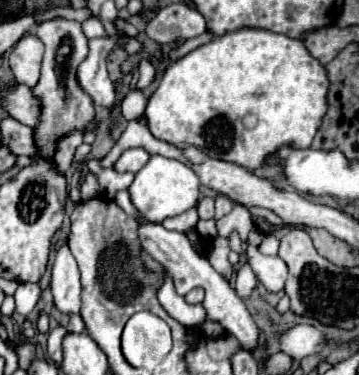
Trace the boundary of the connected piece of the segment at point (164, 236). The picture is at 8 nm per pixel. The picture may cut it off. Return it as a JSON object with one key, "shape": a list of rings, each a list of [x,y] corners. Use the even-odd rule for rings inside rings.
{"shape":[[[138,220],[138,236],[140,236],[142,248],[170,272],[170,276],[174,278],[175,290],[180,296],[185,296],[194,286],[202,286],[206,290],[206,298],[204,298],[204,304],[202,304],[206,308],[206,320],[218,322],[220,326],[224,326],[224,330],[230,332],[230,334],[234,334],[242,342],[244,348],[260,348],[260,340],[258,340],[260,332],[258,332],[258,326],[256,326],[252,314],[248,312],[246,304],[230,288],[228,280],[224,280],[210,266],[208,258],[202,256],[202,254],[198,254],[192,248],[192,244],[190,244],[190,240],[188,240],[186,234],[166,230],[162,224]]]}

